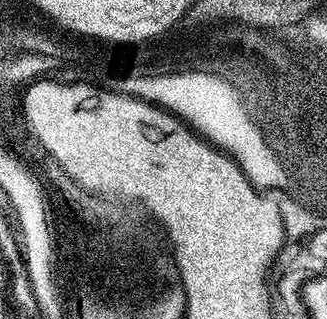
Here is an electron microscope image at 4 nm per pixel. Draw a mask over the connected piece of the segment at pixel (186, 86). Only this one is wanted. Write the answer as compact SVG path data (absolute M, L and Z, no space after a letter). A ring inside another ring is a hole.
M155 73L147 74L143 79L136 76L130 84L124 82L122 94L133 95L137 99L146 100L165 111L175 113L207 142L229 154L243 170L247 180L256 188L261 190L285 189L286 184L282 181L280 166L276 164L270 150L262 144L258 130L252 126L252 122L248 122L246 114L242 112L238 96L224 82L218 82L208 76L162 78Z

